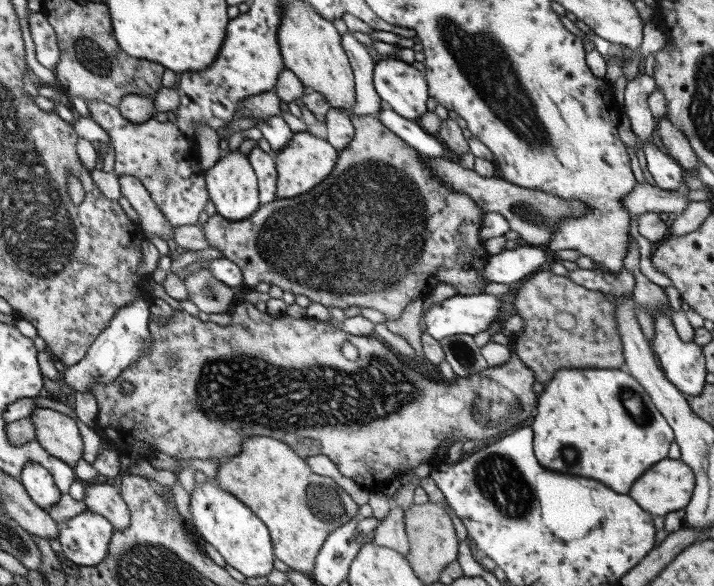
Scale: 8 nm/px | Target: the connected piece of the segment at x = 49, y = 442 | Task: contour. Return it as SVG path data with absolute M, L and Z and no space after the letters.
M37 408L29 416L35 424L35 440L45 448L53 458L75 468L83 454L81 434L73 418L67 418L51 408Z

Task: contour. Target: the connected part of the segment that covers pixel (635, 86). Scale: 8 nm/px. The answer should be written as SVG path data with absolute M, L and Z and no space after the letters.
M637 74L631 82L627 82L625 92L623 92L623 108L621 114L627 116L631 132L637 136L639 144L647 146L653 144L653 130L655 130L655 120L649 112L647 98L657 92L655 80L649 78L649 74Z

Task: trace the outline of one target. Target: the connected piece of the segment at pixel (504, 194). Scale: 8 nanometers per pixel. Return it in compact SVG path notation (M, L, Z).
M425 158L425 160L431 164L433 174L441 182L449 184L455 192L469 194L485 210L485 214L499 212L509 222L509 230L517 232L519 240L527 246L541 246L541 244L547 246L551 238L555 236L555 232L559 232L559 224L563 220L583 218L593 208L591 204L579 198L561 198L549 192L541 192L541 190L525 190L499 178L481 178L475 174L475 170L465 170L463 164L455 160L433 160L433 158Z

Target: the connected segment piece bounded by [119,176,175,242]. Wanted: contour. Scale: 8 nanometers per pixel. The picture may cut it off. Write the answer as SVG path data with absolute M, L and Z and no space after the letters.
M121 176L119 186L121 186L121 194L131 204L131 208L139 218L139 226L143 228L145 240L153 240L153 236L157 236L165 242L175 242L173 236L175 228L169 224L167 216L151 200L151 194L141 186L141 182L133 176Z

